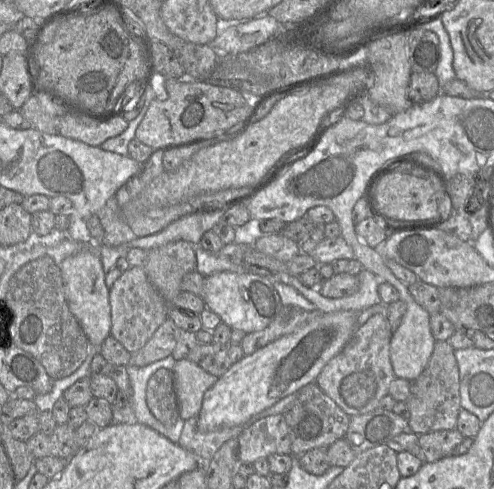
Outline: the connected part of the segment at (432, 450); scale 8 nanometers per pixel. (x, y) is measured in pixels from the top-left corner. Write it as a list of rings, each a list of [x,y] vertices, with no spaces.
[[[455,428],[419,435],[417,442],[425,454],[426,462],[434,462],[452,455],[452,451],[463,440],[464,436]]]

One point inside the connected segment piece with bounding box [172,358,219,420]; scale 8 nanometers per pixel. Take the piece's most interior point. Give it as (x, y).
(191, 382)

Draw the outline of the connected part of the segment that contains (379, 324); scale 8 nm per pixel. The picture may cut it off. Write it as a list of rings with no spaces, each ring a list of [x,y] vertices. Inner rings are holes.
[[[384,314],[368,317],[357,326],[342,351],[323,367],[316,378],[320,389],[349,416],[377,409],[380,400],[389,394],[390,384],[396,378],[390,359],[392,336],[391,326]]]

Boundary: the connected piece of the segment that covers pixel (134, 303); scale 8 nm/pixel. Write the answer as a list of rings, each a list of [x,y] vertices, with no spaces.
[[[129,267],[109,289],[110,335],[131,354],[140,350],[168,318],[169,305],[148,280],[143,267]]]

